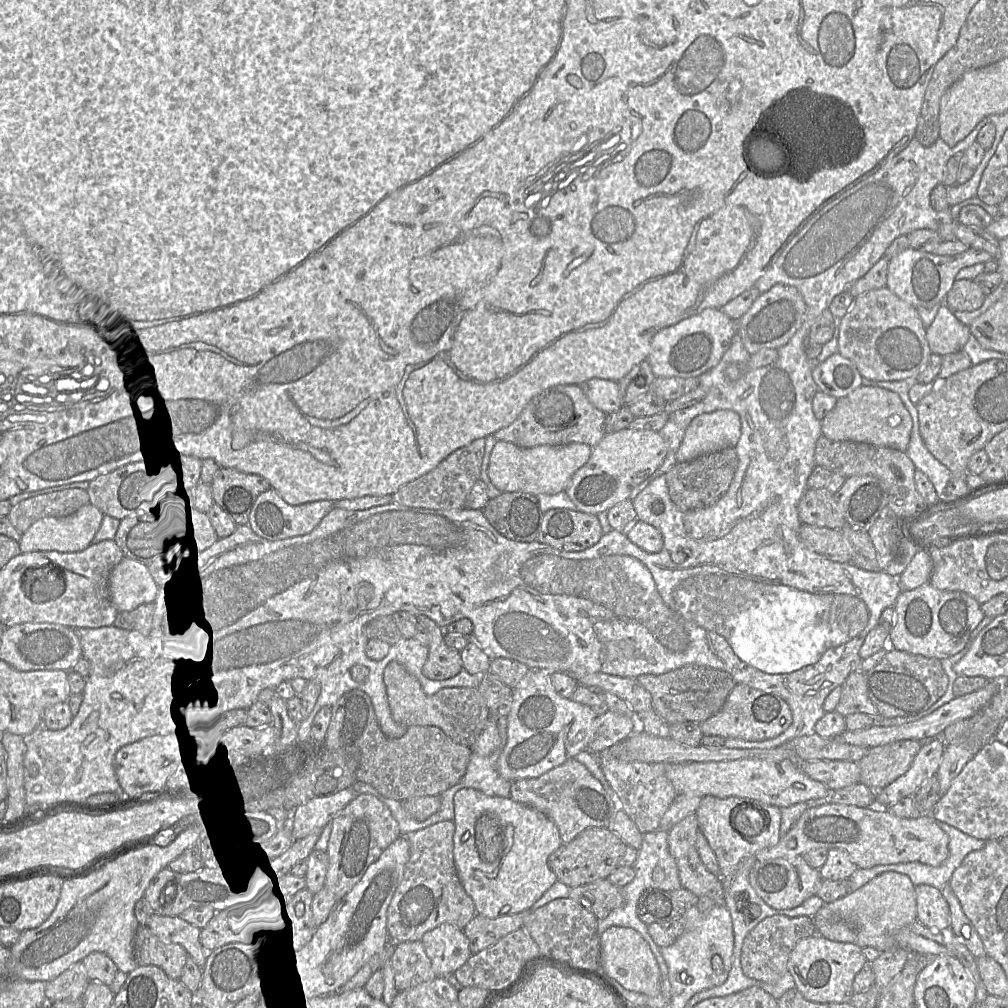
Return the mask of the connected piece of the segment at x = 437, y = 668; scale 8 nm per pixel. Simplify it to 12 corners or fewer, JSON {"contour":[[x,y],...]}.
{"contour":[[415,616],[430,636],[424,676],[441,681],[464,669],[461,655],[446,645],[444,629]]}

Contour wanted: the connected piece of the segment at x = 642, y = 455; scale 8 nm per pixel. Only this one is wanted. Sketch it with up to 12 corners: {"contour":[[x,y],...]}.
{"contour":[[658,431],[605,434],[565,492],[596,515],[629,499],[666,455]]}

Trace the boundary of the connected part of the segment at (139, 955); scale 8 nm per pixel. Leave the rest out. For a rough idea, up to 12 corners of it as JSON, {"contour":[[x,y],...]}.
{"contour":[[148,926],[134,938],[138,966],[158,966],[179,980],[188,953]]}

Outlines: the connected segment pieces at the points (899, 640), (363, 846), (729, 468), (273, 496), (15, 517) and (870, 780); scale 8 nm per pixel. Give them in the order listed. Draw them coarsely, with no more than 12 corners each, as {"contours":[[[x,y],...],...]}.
{"contours":[[[902,591],[894,649],[939,660],[985,617],[964,592]],[[357,795],[329,825],[324,887],[337,903],[401,836]],[[724,448],[665,473],[681,511],[713,506],[738,467]],[[272,488],[256,498],[247,525],[283,540],[310,533],[334,507],[287,504]],[[69,488],[20,501],[7,515],[24,533],[45,517],[66,517],[88,504]],[[923,744],[870,748],[860,781],[881,790],[905,774]]]}

